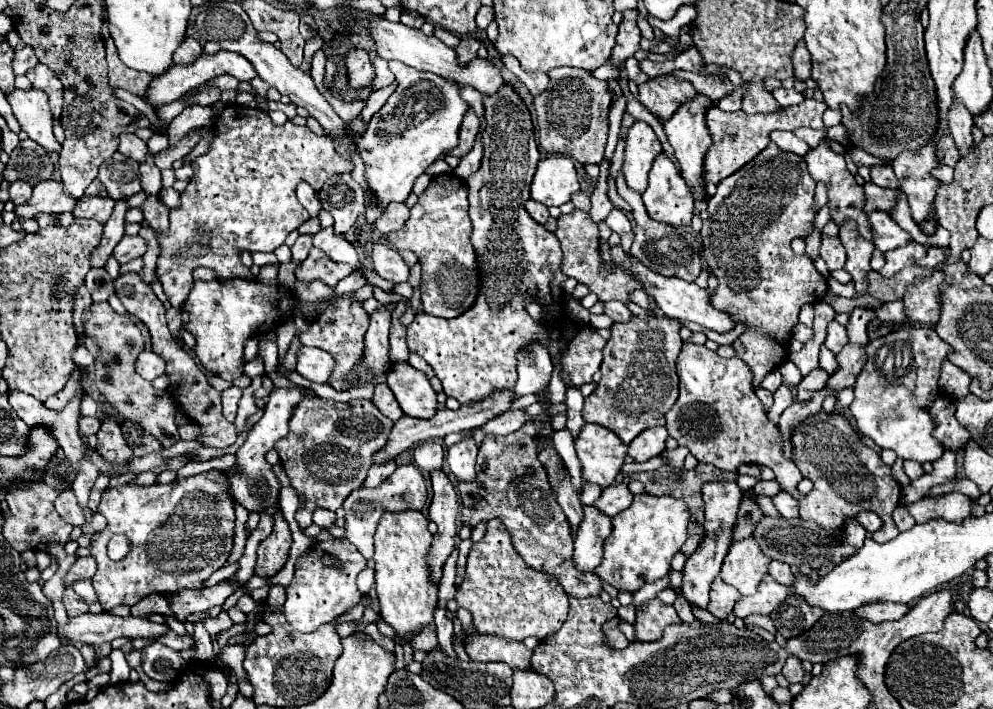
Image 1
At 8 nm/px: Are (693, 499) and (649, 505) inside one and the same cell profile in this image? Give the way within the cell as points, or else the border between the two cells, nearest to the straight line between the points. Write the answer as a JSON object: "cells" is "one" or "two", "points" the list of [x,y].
{"cells":"two","points":[[646,492],[659,497],[673,496],[683,500],[688,505],[690,519],[687,525],[687,540],[680,548],[680,551]]}

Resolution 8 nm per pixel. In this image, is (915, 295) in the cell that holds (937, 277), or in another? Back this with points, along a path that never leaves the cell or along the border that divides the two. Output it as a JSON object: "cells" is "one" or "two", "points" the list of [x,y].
{"cells":"one","points":[[926,287]]}

